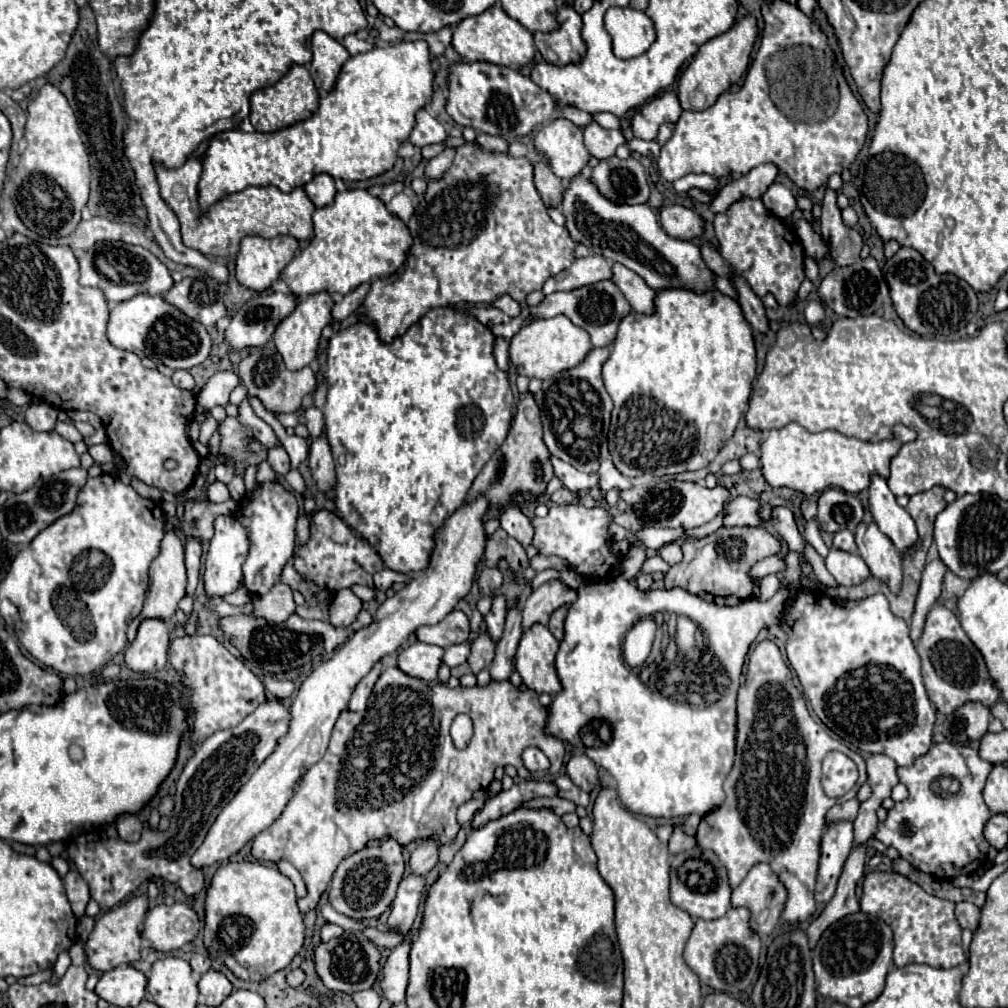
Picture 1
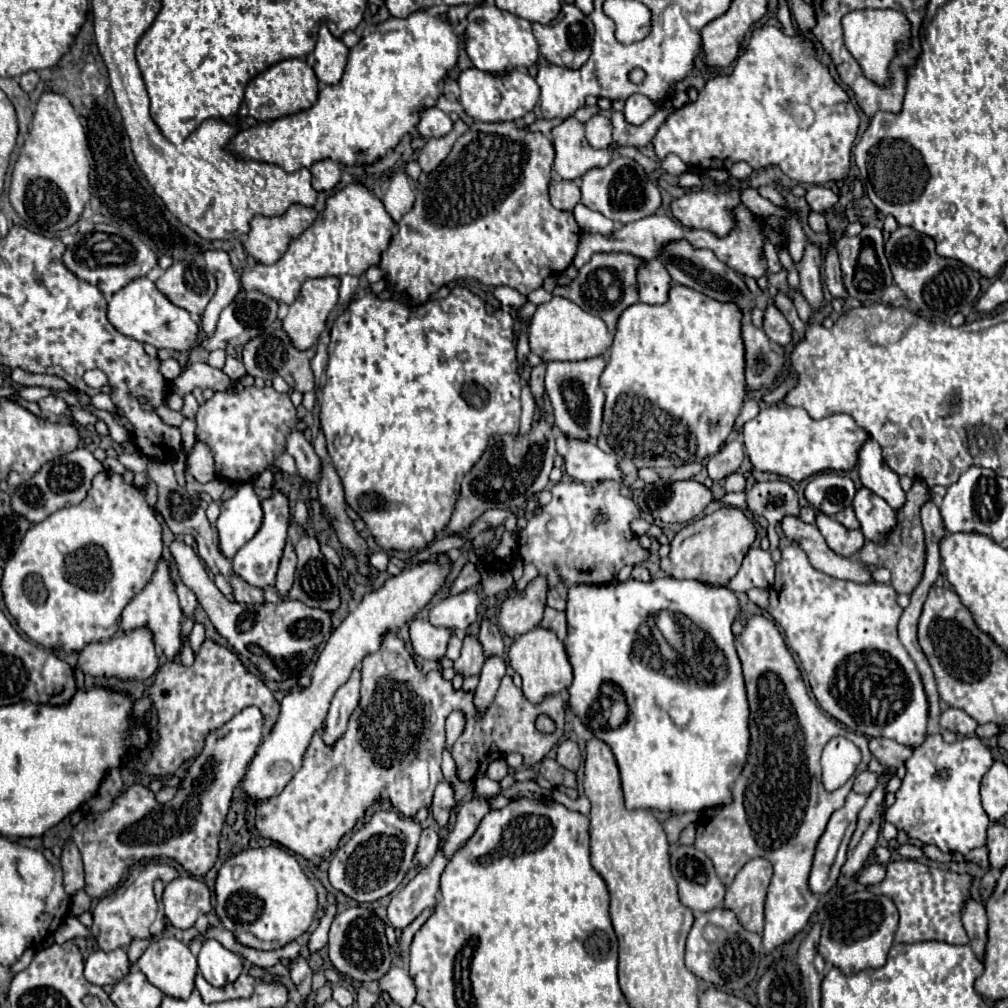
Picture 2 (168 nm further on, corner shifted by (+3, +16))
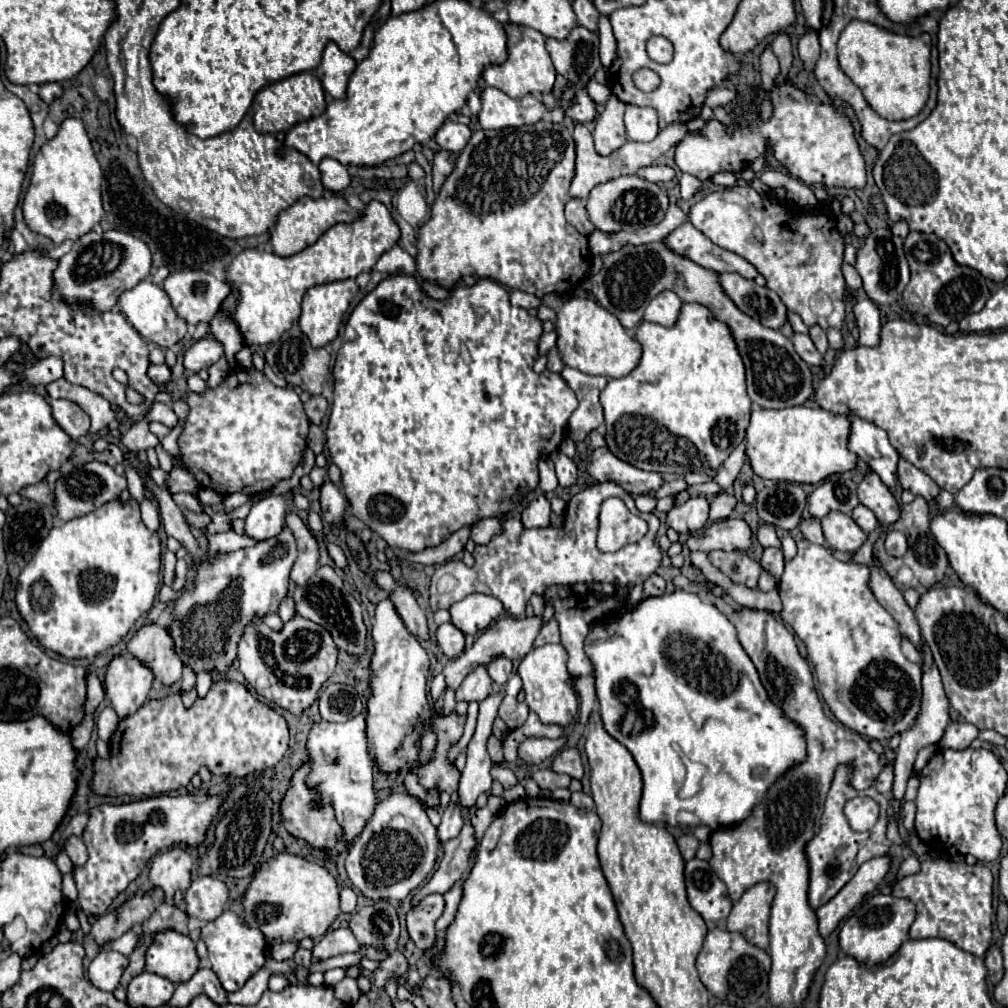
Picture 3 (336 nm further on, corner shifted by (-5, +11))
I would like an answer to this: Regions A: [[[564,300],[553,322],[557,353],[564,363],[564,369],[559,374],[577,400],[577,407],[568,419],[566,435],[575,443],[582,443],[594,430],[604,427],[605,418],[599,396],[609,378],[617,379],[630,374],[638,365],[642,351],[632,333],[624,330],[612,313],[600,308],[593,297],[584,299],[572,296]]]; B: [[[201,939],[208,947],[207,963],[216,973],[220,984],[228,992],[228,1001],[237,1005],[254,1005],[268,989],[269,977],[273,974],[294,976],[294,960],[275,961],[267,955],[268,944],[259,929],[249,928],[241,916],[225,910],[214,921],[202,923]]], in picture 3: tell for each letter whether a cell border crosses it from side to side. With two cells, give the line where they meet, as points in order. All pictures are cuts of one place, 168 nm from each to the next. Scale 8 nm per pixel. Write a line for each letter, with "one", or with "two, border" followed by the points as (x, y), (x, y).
A: two, border (564, 366), (579, 368), (583, 372), (590, 374), (603, 374), (608, 378)
B: two, border (267, 955), (262, 966), (238, 990), (228, 993)

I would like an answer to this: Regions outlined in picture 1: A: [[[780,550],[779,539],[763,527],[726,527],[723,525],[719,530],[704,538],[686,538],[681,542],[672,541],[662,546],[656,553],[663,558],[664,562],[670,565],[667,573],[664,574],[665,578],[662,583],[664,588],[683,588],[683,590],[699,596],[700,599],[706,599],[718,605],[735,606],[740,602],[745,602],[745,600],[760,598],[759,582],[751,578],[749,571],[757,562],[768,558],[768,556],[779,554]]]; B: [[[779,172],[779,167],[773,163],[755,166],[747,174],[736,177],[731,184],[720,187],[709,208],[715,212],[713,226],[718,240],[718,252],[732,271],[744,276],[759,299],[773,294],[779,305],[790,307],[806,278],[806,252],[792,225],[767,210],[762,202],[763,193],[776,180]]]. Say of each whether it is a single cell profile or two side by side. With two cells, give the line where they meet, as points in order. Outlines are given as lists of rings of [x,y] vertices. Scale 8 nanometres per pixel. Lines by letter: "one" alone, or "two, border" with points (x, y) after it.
A: two, border (680, 542), (682, 557), (670, 566)
B: two, border (761, 199), (743, 196), (735, 199), (723, 211), (715, 212)

